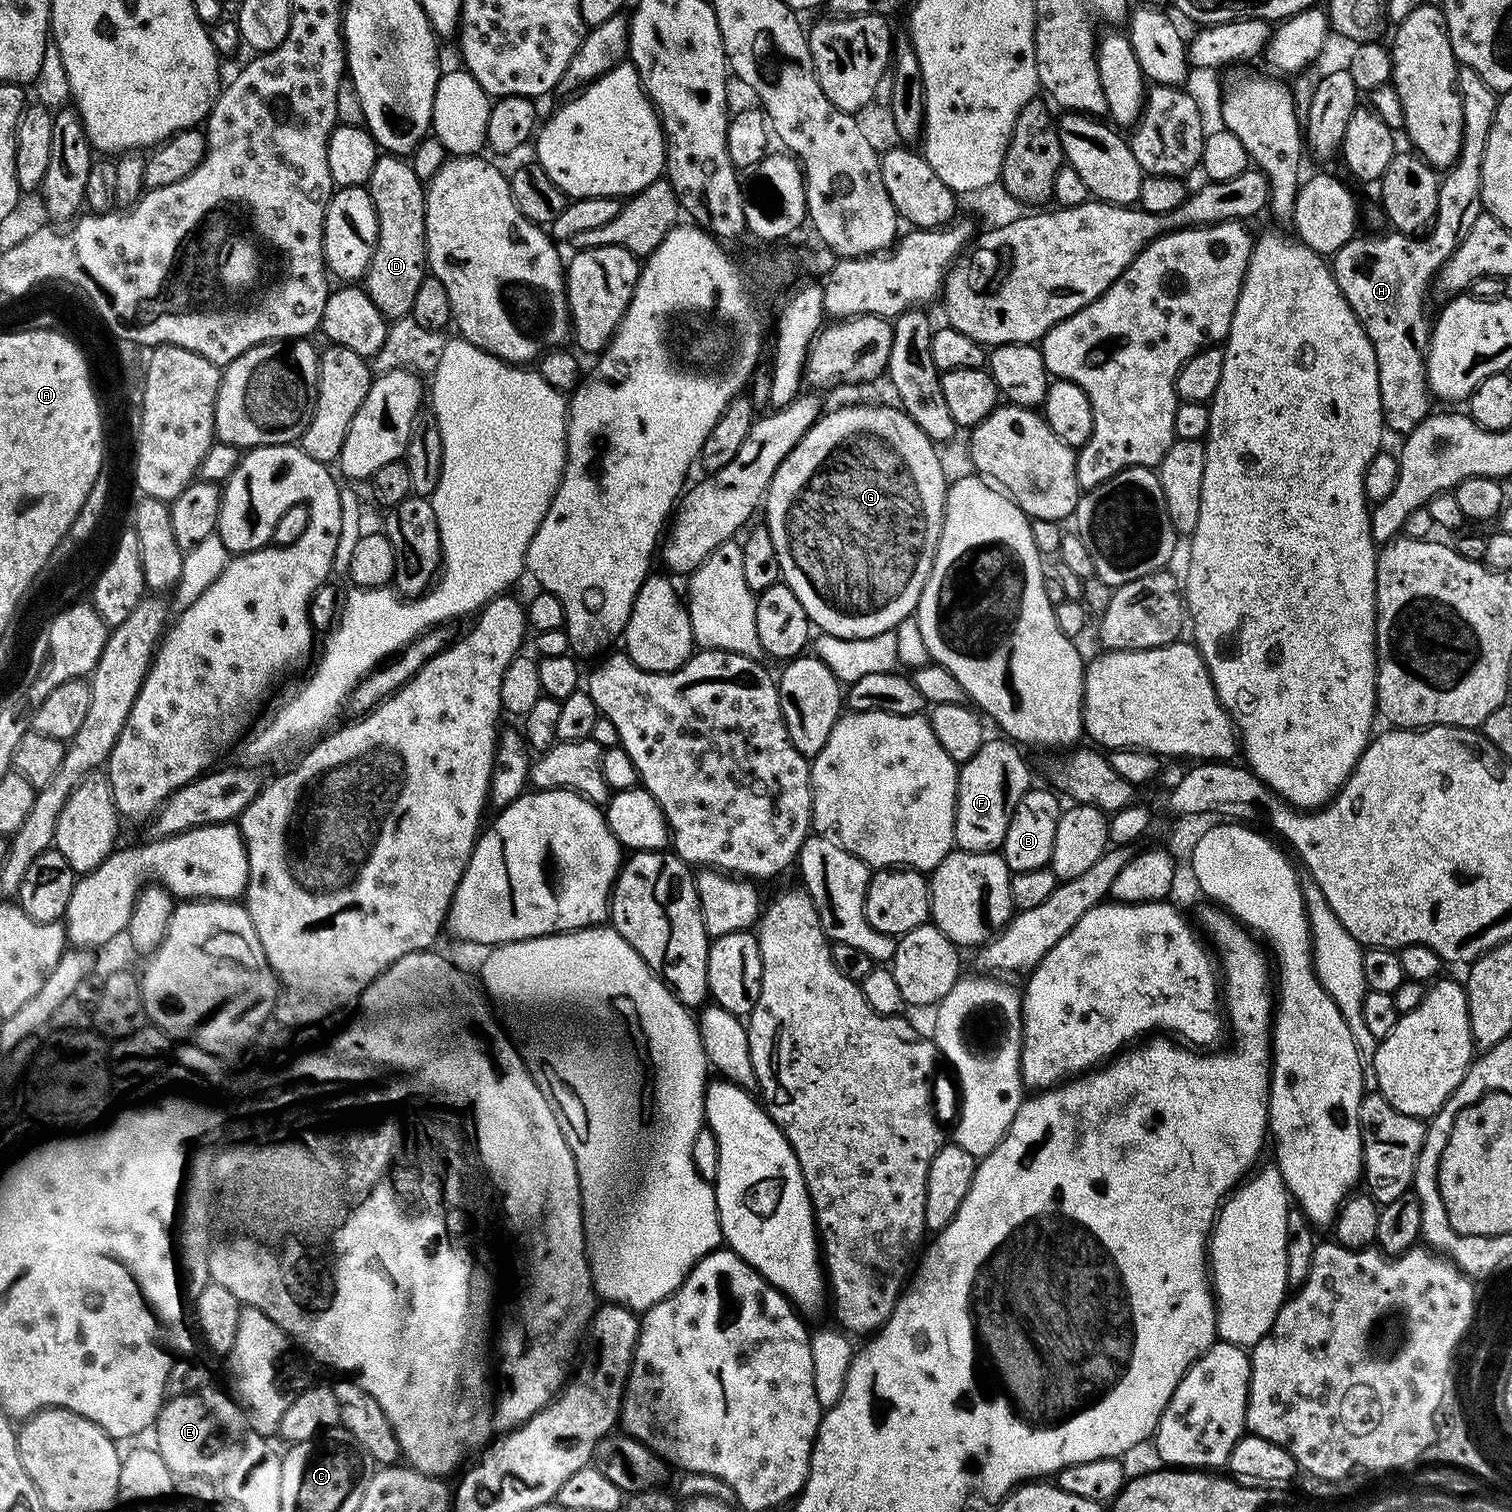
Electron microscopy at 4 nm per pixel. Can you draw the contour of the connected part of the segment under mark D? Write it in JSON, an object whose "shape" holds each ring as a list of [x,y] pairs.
{"shape":[[[384,154],[377,159],[374,170],[366,185],[370,198],[374,202],[374,210],[378,218],[378,242],[372,255],[372,261],[362,277],[362,287],[373,300],[374,306],[389,321],[395,321],[409,315],[414,306],[414,294],[418,294],[418,286],[422,286],[428,268],[428,243],[424,240],[426,230],[425,185],[414,174],[411,163],[407,159],[391,154]]]}

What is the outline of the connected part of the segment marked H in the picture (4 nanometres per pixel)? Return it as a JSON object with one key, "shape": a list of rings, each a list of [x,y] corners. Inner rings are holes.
{"shape":[[[1463,66],[1456,69],[1456,90],[1462,102],[1462,150],[1452,167],[1443,173],[1438,194],[1436,218],[1427,234],[1419,238],[1403,236],[1395,230],[1388,230],[1385,236],[1353,236],[1346,246],[1339,248],[1330,260],[1332,276],[1338,282],[1350,310],[1366,330],[1374,346],[1374,358],[1378,362],[1378,390],[1382,402],[1382,414],[1387,431],[1407,434],[1430,415],[1428,400],[1428,373],[1426,371],[1426,353],[1430,339],[1430,316],[1424,313],[1424,299],[1428,296],[1428,287],[1433,287],[1436,273],[1448,261],[1450,254],[1466,238],[1470,226],[1482,215],[1480,187],[1482,186],[1482,154],[1486,154],[1486,142],[1490,142],[1490,126],[1494,122],[1498,94],[1473,68]]]}

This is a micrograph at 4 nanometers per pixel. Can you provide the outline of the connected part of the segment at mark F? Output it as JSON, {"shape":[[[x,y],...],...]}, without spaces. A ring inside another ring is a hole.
{"shape":[[[985,739],[978,754],[959,765],[954,822],[955,847],[959,851],[994,852],[1003,849],[1008,816],[1014,814],[1014,806],[1018,806],[1022,794],[1026,794],[1033,783],[1028,764],[1020,753],[1023,751],[1013,741],[999,739]]]}

